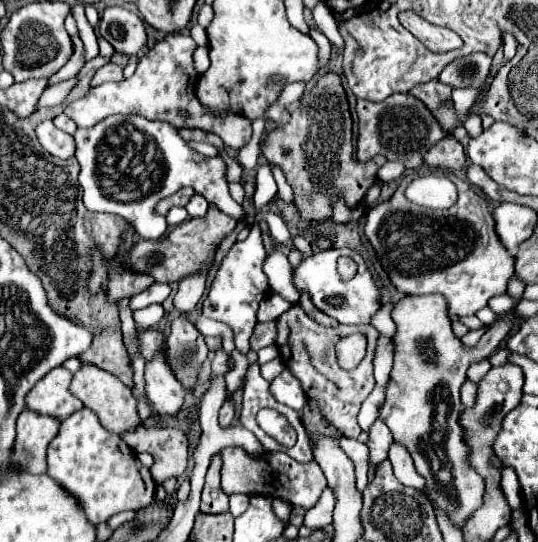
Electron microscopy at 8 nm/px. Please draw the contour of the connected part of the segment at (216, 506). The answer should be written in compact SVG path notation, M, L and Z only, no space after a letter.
M220 454L212 456L212 464L206 472L206 484L202 490L200 512L204 514L222 514L228 512L228 498L220 488Z

